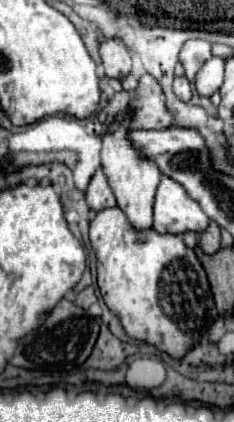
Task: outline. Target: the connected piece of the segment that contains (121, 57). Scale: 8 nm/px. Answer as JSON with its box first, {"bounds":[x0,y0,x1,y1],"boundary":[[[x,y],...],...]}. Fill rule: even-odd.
{"bounds":[99,37,131,79],"boundary":[[[101,37],[99,55],[105,67],[105,75],[113,79],[123,79],[131,71],[129,49],[119,37]]]}

